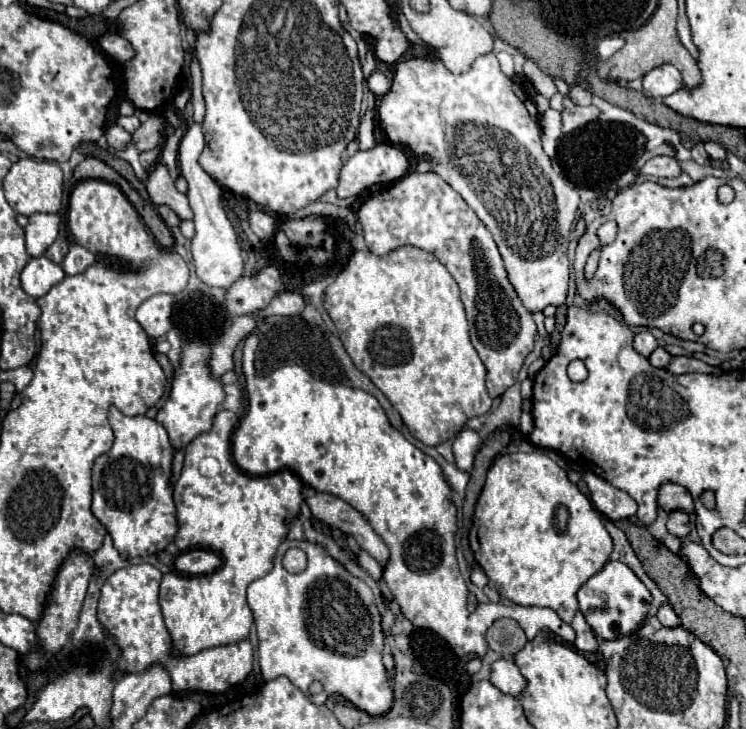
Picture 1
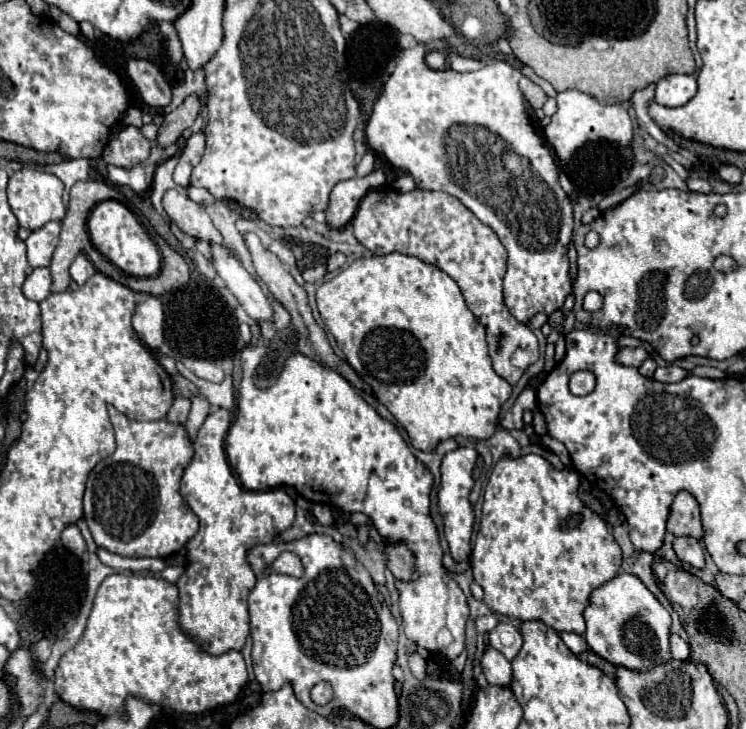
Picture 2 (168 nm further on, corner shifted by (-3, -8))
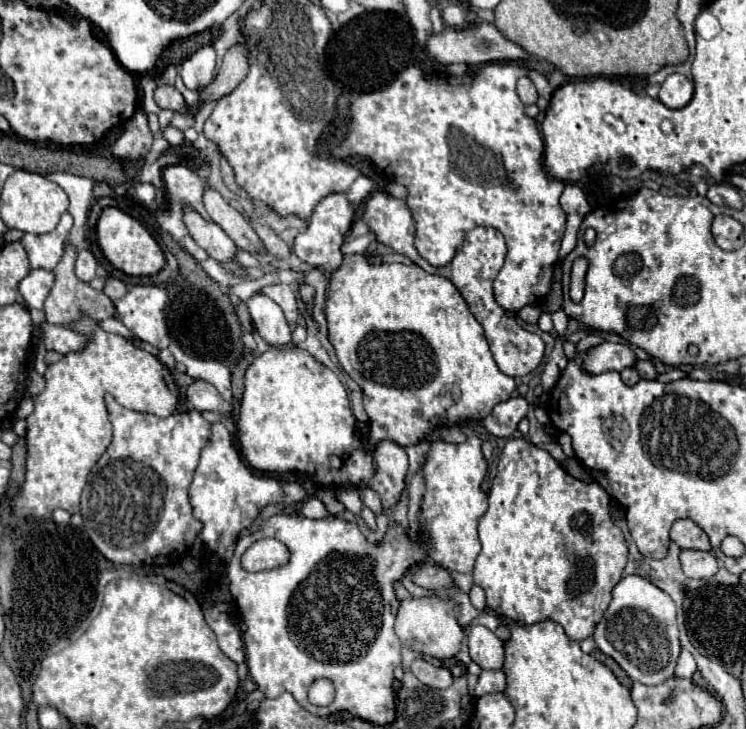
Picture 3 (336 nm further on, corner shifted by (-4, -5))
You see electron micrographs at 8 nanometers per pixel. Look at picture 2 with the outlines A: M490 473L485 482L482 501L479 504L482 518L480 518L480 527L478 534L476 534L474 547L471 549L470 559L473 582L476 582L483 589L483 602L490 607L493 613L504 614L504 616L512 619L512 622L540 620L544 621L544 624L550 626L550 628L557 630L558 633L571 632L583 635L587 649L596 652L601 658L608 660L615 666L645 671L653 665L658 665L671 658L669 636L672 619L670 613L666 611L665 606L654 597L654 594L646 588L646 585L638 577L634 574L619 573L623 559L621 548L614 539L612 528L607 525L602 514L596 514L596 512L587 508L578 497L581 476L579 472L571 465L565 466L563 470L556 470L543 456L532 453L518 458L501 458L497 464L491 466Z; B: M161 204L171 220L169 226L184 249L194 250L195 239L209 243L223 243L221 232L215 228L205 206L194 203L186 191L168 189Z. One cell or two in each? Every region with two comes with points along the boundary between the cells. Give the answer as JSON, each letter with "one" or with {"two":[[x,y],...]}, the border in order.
{"A":{"two":[[619,573],[596,587],[589,594],[588,603],[582,612],[585,626],[583,635]]},"B":{"two":[[171,222],[173,221],[183,231],[195,238]]}}

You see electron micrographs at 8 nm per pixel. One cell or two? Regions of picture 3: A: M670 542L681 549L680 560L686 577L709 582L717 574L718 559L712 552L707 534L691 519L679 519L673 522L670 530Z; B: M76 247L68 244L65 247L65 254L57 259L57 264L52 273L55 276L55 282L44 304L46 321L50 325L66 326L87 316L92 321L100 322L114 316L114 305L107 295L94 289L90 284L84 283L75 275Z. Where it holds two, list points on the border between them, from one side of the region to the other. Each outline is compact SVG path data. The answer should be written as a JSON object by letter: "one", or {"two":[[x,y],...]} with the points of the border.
{"A":{"two":[[682,550],[688,548],[696,551],[709,550],[711,552]]},"B":"one"}

